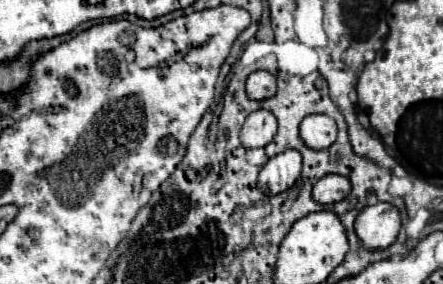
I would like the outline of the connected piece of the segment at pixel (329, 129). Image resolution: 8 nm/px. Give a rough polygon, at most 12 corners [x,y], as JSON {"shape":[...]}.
{"shape":[[325,114],[301,122],[301,140],[329,148],[337,140],[337,124]]}

